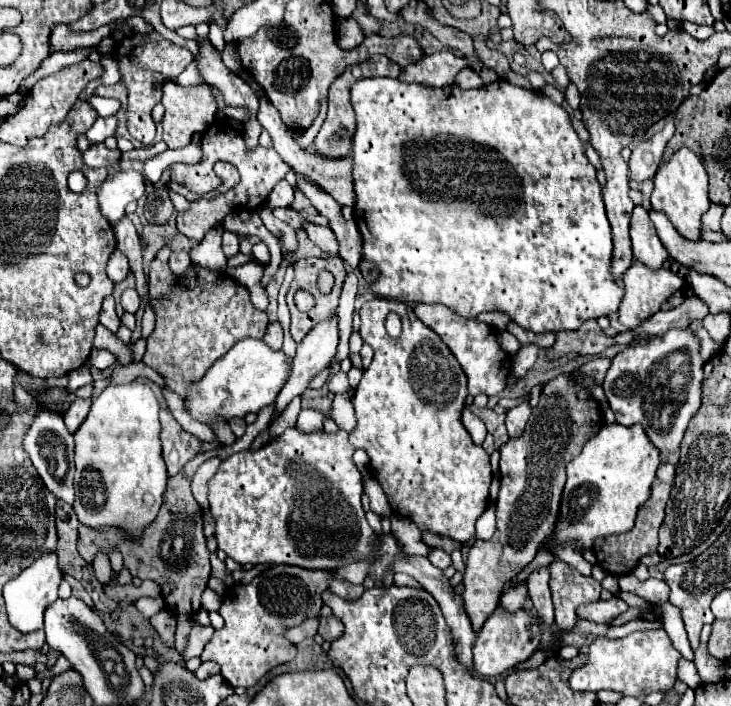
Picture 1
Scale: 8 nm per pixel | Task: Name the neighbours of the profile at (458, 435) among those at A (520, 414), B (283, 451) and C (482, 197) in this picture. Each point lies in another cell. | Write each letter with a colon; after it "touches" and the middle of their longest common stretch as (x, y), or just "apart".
A: apart
B: touches (351, 443)
C: touches (394, 299)

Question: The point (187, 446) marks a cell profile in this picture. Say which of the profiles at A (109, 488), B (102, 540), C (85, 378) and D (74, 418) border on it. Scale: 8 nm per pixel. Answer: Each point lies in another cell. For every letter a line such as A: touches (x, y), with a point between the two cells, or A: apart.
A: touches (161, 444)
B: touches (189, 460)
C: apart
D: apart

